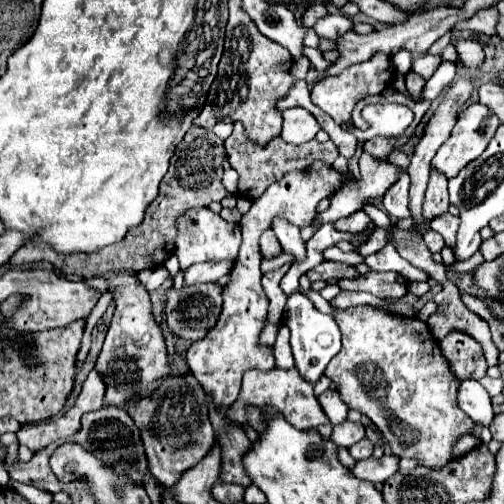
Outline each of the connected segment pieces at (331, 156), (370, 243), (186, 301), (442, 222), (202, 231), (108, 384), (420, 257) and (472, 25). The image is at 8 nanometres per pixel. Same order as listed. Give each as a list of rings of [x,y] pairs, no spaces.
[[[233,122],[233,134],[225,140],[225,148],[227,148],[227,154],[229,154],[231,168],[237,170],[237,174],[239,174],[237,190],[239,190],[241,196],[245,196],[249,200],[257,200],[265,192],[267,186],[277,182],[279,178],[283,178],[291,170],[305,172],[315,162],[325,162],[327,166],[331,166],[335,162],[335,158],[339,156],[339,150],[331,140],[323,142],[323,144],[319,144],[317,140],[311,140],[303,146],[291,146],[291,144],[285,144],[285,140],[277,136],[267,146],[257,146],[251,140],[247,140],[247,136],[243,134],[241,122]]]
[[[377,228],[377,230],[369,236],[369,240],[367,240],[367,250],[357,250],[357,254],[365,258],[365,256],[381,250],[381,248],[385,246],[385,242],[387,242],[387,232],[385,232],[383,228]]]
[[[207,282],[207,284],[197,284],[197,286],[183,286],[181,290],[169,288],[165,310],[167,310],[167,324],[171,332],[175,332],[181,338],[199,340],[217,322],[217,316],[221,312],[221,286]]]
[[[441,214],[441,218],[433,218],[433,222],[429,222],[431,230],[439,232],[447,246],[455,246],[455,234],[457,234],[457,228],[459,228],[459,218],[457,216],[451,216],[451,214]]]
[[[197,207],[189,210],[183,218],[177,220],[179,236],[175,244],[175,254],[179,258],[181,270],[189,268],[197,262],[219,262],[219,260],[235,260],[241,246],[241,230],[235,224],[229,224],[219,214],[213,214],[208,207]]]
[[[109,272],[109,290],[115,294],[115,316],[107,330],[103,350],[97,358],[97,372],[105,382],[105,402],[109,406],[125,406],[133,394],[151,390],[169,374],[169,354],[161,326],[151,312],[151,300],[145,286],[129,274]]]
[[[393,228],[393,240],[395,240],[397,252],[405,260],[409,260],[415,268],[421,268],[423,272],[427,272],[439,284],[445,284],[449,280],[447,272],[445,272],[445,266],[437,264],[431,258],[429,248],[423,244],[423,240],[417,234],[413,234],[411,230],[397,230],[397,228]]]
[[[491,6],[489,10],[479,10],[473,18],[464,20],[455,25],[454,28],[459,30],[471,30],[471,32],[481,32],[481,34],[495,34],[495,24],[497,24],[499,12],[495,6]]]

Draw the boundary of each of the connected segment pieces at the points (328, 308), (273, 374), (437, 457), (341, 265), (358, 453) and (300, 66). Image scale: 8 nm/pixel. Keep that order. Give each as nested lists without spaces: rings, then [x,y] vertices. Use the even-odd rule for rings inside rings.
[[[309,290],[309,292],[305,292],[305,294],[311,298],[311,302],[315,304],[315,308],[317,308],[317,310],[321,310],[321,312],[325,312],[325,314],[333,314],[333,310],[335,310],[335,308],[333,308],[333,306],[331,306],[331,304],[329,304],[329,302],[319,294],[319,292]]]
[[[273,368],[273,370],[247,370],[243,374],[243,388],[241,394],[237,398],[237,402],[229,408],[229,420],[233,420],[235,424],[243,424],[245,418],[245,404],[253,404],[257,408],[269,404],[275,410],[279,410],[295,428],[299,430],[307,430],[307,428],[317,428],[319,424],[327,424],[329,418],[325,418],[325,412],[321,410],[321,404],[317,402],[317,396],[313,394],[313,386],[309,382],[305,382],[301,378],[301,374],[297,374],[295,370],[281,370],[281,368]]]
[[[351,306],[333,314],[343,334],[341,352],[329,362],[325,376],[337,384],[337,392],[349,408],[365,414],[387,438],[391,450],[399,458],[415,458],[421,466],[441,468],[453,460],[451,446],[461,436],[471,432],[473,420],[457,404],[459,380],[441,354],[429,326],[417,318],[383,312],[375,306]]]
[[[321,262],[319,266],[311,268],[306,275],[311,282],[329,280],[329,278],[341,280],[341,278],[355,278],[355,276],[359,276],[355,272],[355,268],[345,264],[345,262]]]
[[[363,438],[363,440],[359,440],[357,444],[353,444],[353,446],[349,448],[349,452],[351,452],[351,456],[353,456],[355,460],[365,460],[365,458],[371,456],[373,444],[371,444],[367,438]]]
[[[303,56],[295,60],[291,66],[291,73],[295,76],[296,80],[305,79],[310,67],[310,60]]]

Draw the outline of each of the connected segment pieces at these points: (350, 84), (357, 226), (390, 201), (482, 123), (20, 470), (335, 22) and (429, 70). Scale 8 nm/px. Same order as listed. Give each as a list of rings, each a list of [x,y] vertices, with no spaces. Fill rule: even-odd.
[[[375,54],[371,60],[367,62],[359,62],[353,64],[349,68],[345,68],[341,74],[337,76],[323,76],[319,82],[315,82],[313,90],[311,90],[311,100],[323,110],[327,112],[337,124],[343,122],[351,122],[351,110],[353,106],[363,98],[363,96],[371,96],[371,94],[381,94],[393,80],[395,74],[395,66],[391,62],[391,56],[387,54]]]
[[[359,210],[357,214],[351,214],[349,218],[337,220],[335,228],[341,230],[341,232],[361,232],[361,230],[365,230],[369,226],[369,222],[371,222],[371,218],[363,210]]]
[[[401,168],[397,182],[393,182],[393,186],[389,186],[389,190],[385,192],[385,198],[383,198],[383,206],[385,206],[387,214],[395,220],[409,216],[407,190],[409,190],[409,174],[405,168]]]
[[[479,102],[469,104],[459,114],[449,140],[439,148],[431,166],[443,172],[447,178],[457,176],[463,166],[467,166],[471,160],[483,154],[493,134],[495,114]]]
[[[51,446],[37,452],[29,462],[19,462],[15,466],[5,466],[9,476],[17,482],[31,484],[35,488],[53,492],[53,472],[49,468],[49,456],[51,456]]]
[[[327,16],[321,22],[317,22],[313,30],[317,32],[319,38],[335,40],[335,38],[351,32],[353,30],[353,22],[347,16]]]
[[[425,54],[425,56],[419,56],[413,60],[413,72],[427,81],[427,78],[431,78],[431,74],[437,70],[439,64],[441,64],[441,58]]]

